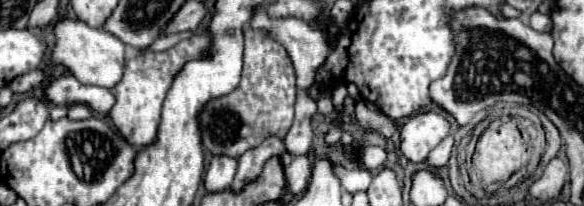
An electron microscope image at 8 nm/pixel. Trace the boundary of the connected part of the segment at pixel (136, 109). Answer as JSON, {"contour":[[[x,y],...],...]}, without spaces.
{"contour":[[[194,35],[190,39],[180,41],[178,45],[174,45],[168,51],[160,51],[160,53],[144,53],[138,57],[132,57],[126,61],[124,67],[124,75],[120,79],[120,83],[116,83],[110,93],[116,97],[114,107],[110,109],[110,119],[116,125],[118,133],[136,149],[150,145],[156,137],[156,129],[160,123],[160,109],[162,109],[162,101],[166,97],[166,91],[170,89],[170,83],[174,79],[174,75],[182,69],[182,65],[190,59],[196,57],[204,57],[208,51],[208,35]]]}

